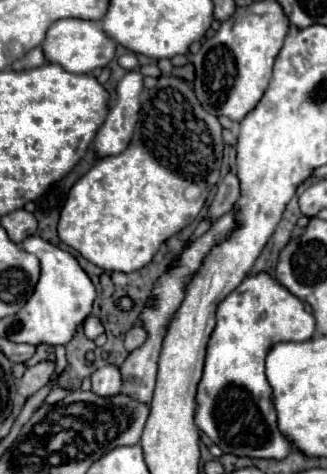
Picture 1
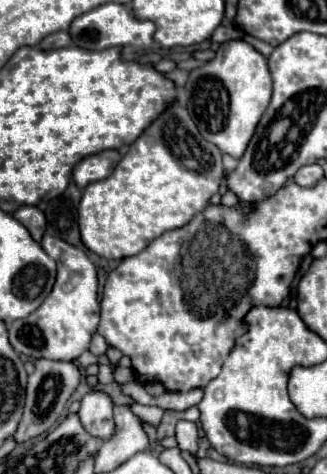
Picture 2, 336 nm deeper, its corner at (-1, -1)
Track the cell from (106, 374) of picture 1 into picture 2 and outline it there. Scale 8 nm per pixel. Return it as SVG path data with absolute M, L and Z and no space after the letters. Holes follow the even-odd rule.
M89 391L81 399L79 417L91 435L103 441L113 435L113 401L105 391Z

